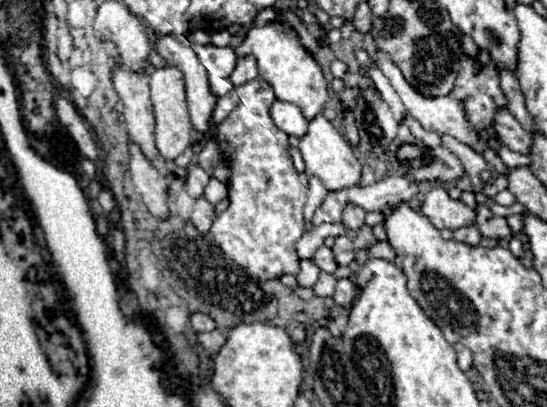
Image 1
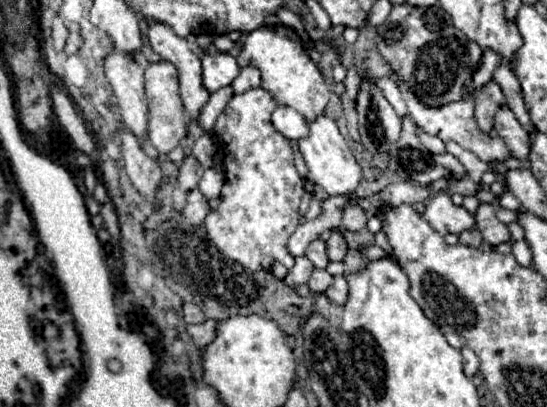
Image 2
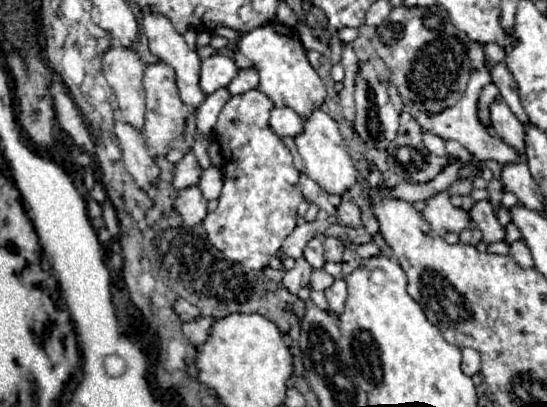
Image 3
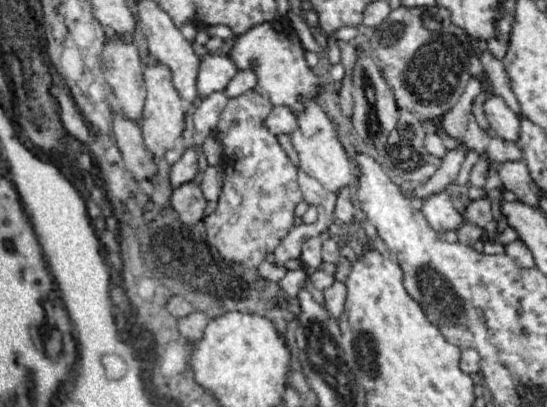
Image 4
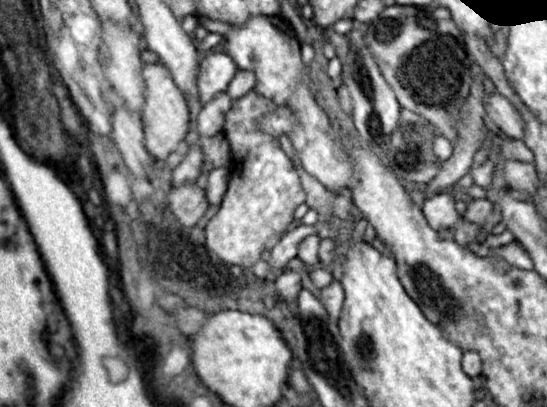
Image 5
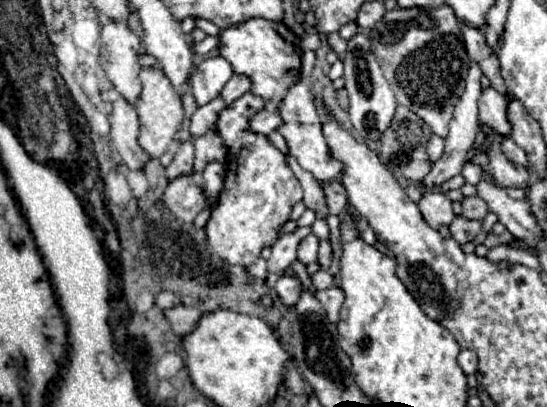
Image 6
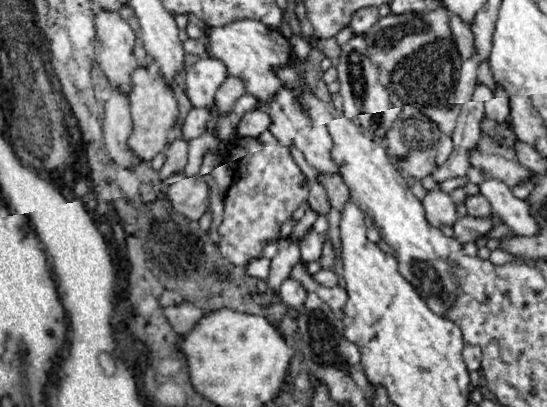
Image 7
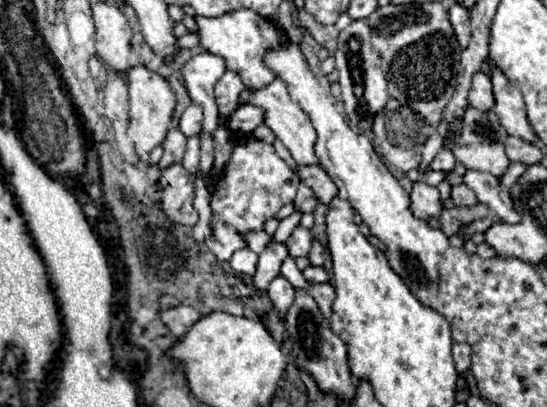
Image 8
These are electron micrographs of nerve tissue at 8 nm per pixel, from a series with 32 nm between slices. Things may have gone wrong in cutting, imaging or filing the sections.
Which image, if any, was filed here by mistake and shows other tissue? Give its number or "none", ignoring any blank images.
none

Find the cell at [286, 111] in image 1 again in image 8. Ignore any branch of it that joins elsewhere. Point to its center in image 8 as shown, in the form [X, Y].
[245, 119]

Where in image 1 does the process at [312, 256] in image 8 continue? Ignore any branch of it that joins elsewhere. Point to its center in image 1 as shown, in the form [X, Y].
[343, 252]

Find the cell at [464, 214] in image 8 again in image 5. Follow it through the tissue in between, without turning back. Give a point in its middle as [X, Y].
[465, 234]

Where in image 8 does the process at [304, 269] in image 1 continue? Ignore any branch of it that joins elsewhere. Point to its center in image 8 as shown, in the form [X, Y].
[281, 293]

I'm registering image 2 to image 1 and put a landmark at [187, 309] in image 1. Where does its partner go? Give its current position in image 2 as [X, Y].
[183, 303]

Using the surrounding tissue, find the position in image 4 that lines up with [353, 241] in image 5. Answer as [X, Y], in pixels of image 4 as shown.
[354, 243]

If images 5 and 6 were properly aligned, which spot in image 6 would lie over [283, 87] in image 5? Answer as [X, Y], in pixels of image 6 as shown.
[282, 89]

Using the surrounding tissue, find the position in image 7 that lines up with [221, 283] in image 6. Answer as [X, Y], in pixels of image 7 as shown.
[227, 284]

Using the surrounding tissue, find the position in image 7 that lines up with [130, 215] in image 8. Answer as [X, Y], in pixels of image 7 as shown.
[132, 208]

